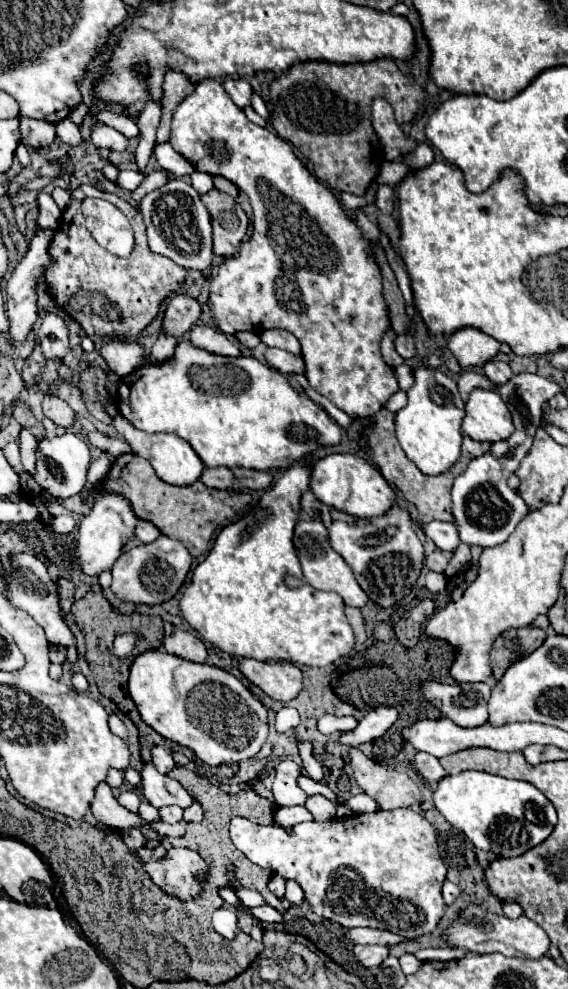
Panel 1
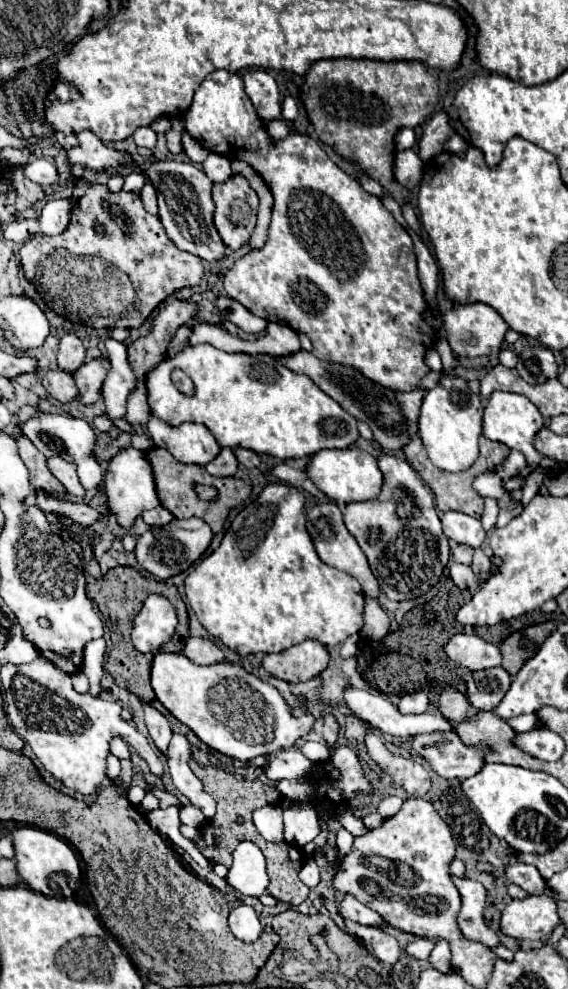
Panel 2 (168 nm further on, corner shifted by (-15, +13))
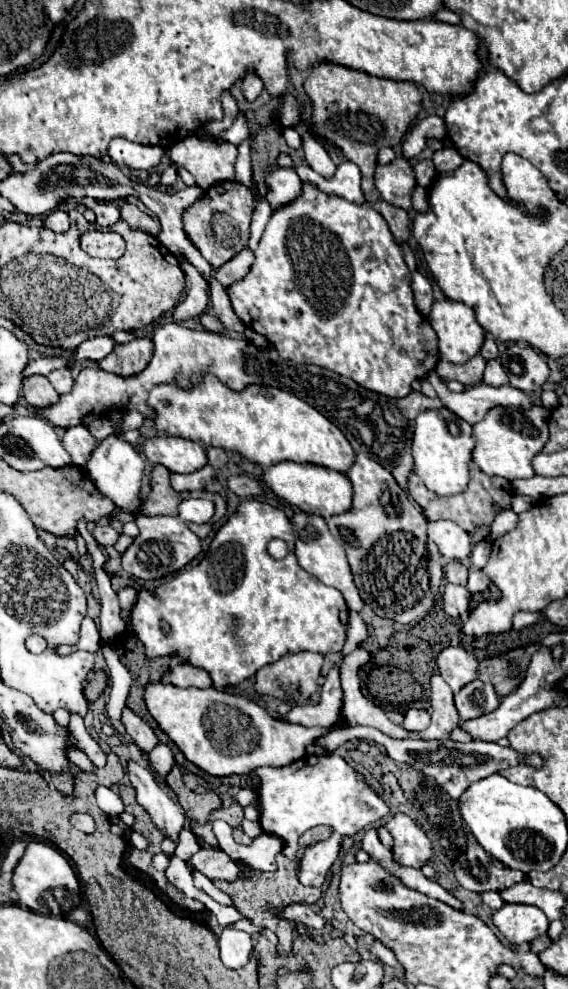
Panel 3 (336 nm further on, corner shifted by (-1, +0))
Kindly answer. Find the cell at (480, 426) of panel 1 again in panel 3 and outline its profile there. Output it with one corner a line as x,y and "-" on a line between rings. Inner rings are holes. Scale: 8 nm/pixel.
533,406
529,410
523,408
491,408
487,416
473,426
473,436
477,440
473,448
473,462
489,476
501,476
505,480
531,478
535,470
531,466
533,456
543,448
549,438
547,432
547,416
549,412
543,406

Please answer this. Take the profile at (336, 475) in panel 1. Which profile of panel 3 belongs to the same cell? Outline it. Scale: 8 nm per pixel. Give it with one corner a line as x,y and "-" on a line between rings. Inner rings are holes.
281,462
265,468
263,474
265,484
289,504
301,508
307,514
319,514
323,518
331,518
335,514
343,514
351,508
353,502
353,484
351,480
331,468
317,464
297,464
297,462

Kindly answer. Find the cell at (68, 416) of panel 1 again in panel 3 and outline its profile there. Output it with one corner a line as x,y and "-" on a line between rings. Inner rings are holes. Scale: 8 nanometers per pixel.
29,376
23,380
23,398
35,408
47,408
59,402
59,394
45,376

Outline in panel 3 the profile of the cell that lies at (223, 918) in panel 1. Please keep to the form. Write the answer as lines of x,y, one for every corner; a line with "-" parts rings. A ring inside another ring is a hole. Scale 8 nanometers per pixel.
225,928
219,936
219,948
221,948
221,960
227,968
237,970
243,964
247,964
251,956
251,936
247,932
235,930
235,928

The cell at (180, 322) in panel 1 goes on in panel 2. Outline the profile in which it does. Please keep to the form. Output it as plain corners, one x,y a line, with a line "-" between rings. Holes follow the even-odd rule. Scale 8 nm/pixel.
175,299
157,313
147,335
129,343
127,359
137,379
145,379
145,373
153,371
167,357
167,345
175,331
181,325
187,325
195,315
197,311
191,303

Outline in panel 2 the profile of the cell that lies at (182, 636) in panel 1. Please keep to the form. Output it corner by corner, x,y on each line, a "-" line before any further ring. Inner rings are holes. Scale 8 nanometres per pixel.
189,637
185,641
183,653
195,665
215,665
215,663
221,663
225,659
223,651
211,639
199,639
199,637

